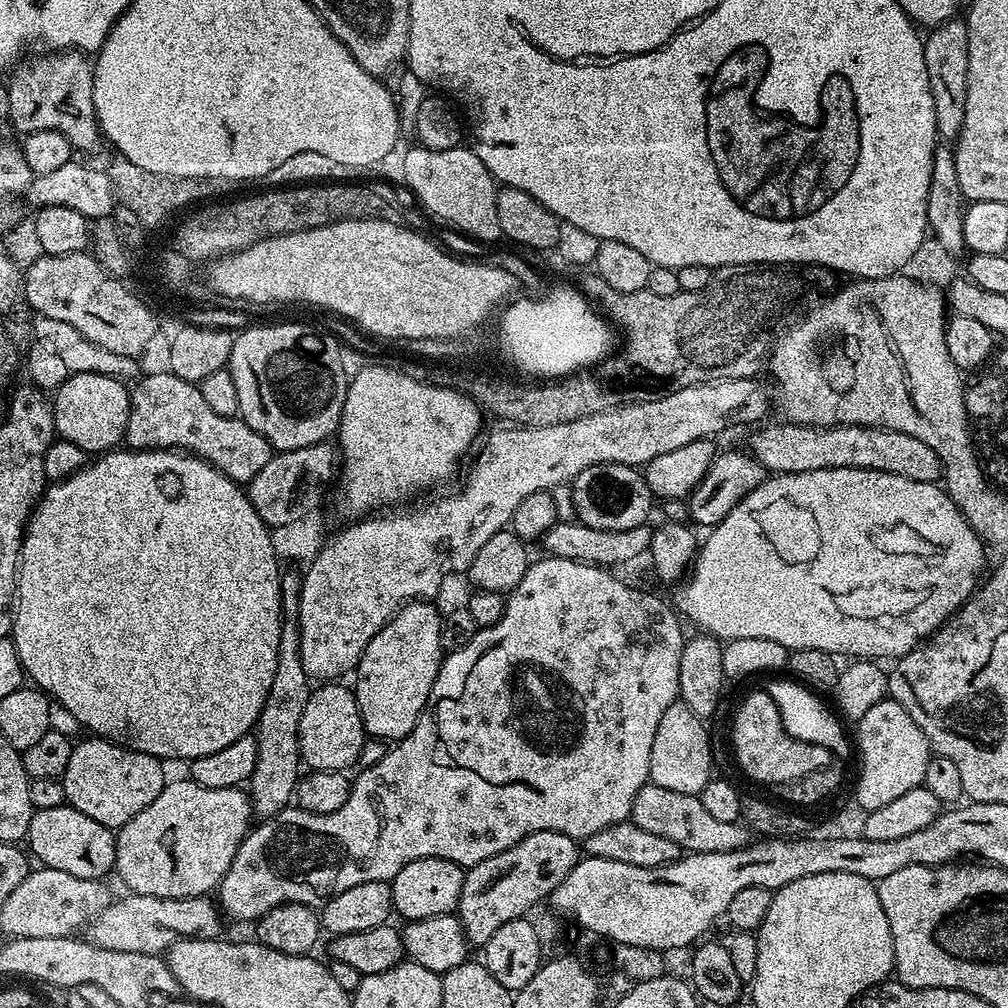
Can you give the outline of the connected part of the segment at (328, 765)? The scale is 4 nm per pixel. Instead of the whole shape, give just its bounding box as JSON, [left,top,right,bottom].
[300,682,365,772]

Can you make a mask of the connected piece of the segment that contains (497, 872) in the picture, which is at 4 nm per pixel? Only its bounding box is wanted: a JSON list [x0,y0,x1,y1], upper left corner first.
[458,832,578,946]

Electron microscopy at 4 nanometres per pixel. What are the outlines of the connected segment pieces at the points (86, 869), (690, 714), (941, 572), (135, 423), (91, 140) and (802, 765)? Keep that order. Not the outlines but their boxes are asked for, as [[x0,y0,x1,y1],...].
[[26,803,116,880],[650,702,713,796],[674,468,986,658],[126,370,274,486],[6,50,102,151],[732,690,834,786]]

